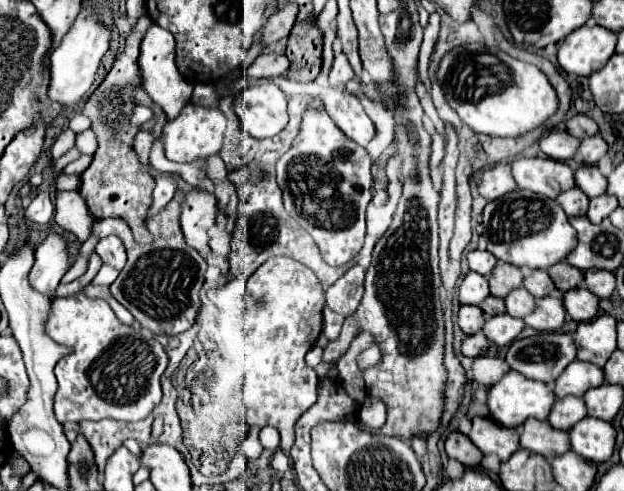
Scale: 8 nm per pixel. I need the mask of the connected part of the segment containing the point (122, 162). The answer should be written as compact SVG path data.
M141 16L139 22L133 26L131 36L127 38L125 52L121 56L117 56L111 72L101 82L101 86L91 94L91 98L87 100L87 104L83 108L83 114L93 120L91 128L97 134L99 148L93 156L91 166L81 174L81 188L79 188L79 192L87 200L95 218L123 218L131 226L135 240L139 244L153 242L153 236L143 226L143 214L147 214L147 210L151 206L151 192L155 188L155 180L147 174L147 170L143 170L143 164L139 162L139 158L131 146L139 128L129 124L129 116L135 108L131 90L141 82L137 56L139 56L139 42L141 42L147 26L151 26L151 18Z

